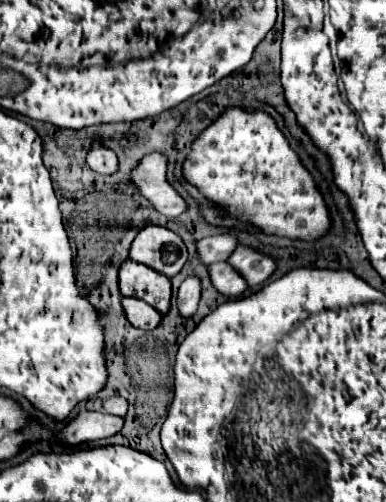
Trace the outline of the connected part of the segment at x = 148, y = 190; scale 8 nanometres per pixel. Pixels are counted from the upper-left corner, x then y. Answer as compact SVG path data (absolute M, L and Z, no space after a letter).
M160 153L144 155L136 165L136 169L132 169L130 179L140 191L140 195L146 197L158 213L174 219L186 211L186 203L168 183L166 165L168 161Z

